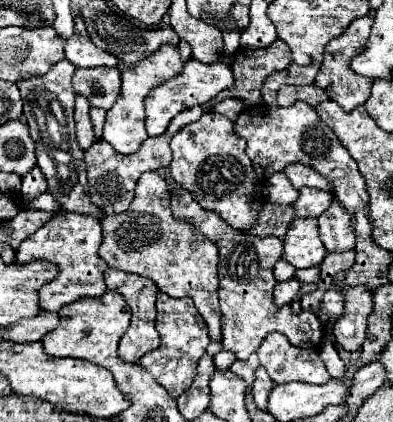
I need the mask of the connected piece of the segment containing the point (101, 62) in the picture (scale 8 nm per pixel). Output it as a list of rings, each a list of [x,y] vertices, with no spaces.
[[[81,15],[75,17],[75,33],[67,39],[65,57],[75,67],[119,67],[119,59],[93,45]]]

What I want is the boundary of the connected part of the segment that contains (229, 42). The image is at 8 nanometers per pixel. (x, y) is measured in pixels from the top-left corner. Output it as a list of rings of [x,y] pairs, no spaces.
[[[235,29],[223,33],[223,39],[225,39],[225,55],[227,57],[231,57],[239,49],[239,37],[241,37],[241,33],[237,33]]]

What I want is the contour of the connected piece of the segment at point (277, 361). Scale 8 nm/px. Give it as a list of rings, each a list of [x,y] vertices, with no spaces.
[[[281,333],[267,337],[257,349],[257,355],[275,383],[301,381],[323,385],[331,379],[317,349],[297,349]]]

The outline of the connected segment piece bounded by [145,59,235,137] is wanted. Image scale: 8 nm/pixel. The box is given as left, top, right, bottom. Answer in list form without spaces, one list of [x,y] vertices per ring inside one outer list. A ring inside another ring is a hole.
[[[189,59],[185,63],[185,69],[183,69],[181,75],[171,77],[169,81],[165,81],[165,85],[159,85],[157,89],[153,89],[153,93],[149,93],[149,97],[145,97],[145,127],[147,127],[147,133],[153,135],[153,137],[165,133],[165,129],[169,127],[171,119],[177,113],[211,101],[219,91],[233,87],[233,83],[235,83],[233,73],[223,61],[213,63],[213,65],[205,65],[205,63],[199,63],[195,59]]]

